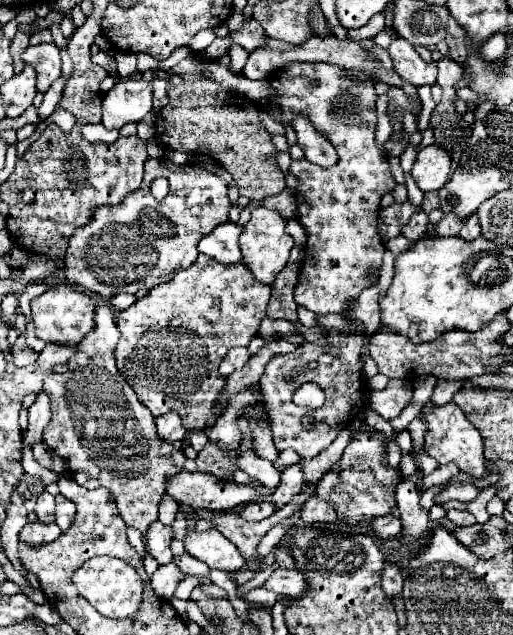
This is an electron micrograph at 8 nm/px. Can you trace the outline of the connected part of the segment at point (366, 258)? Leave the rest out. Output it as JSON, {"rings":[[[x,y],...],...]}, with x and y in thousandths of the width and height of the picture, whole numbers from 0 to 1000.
{"rings":[[[573,98],[550,110],[542,110],[530,123],[530,135],[542,151],[530,154],[538,167],[554,176],[554,192],[569,195],[569,183],[596,180],[604,192],[655,230],[659,258],[651,265],[620,265],[600,252],[569,255],[565,268],[585,280],[585,293],[577,296],[577,321],[581,321],[581,346],[600,365],[600,381],[593,391],[593,413],[585,422],[581,447],[573,457],[577,479],[608,488],[620,498],[635,494],[671,494],[678,476],[694,472],[698,463],[717,450],[713,428],[741,428],[749,384],[737,372],[737,334],[741,315],[752,302],[768,299],[772,287],[760,274],[756,258],[749,258],[749,243],[737,236],[729,220],[733,205],[733,145],[721,132],[721,120],[706,110],[674,110],[663,104],[647,104],[635,98]]]}

